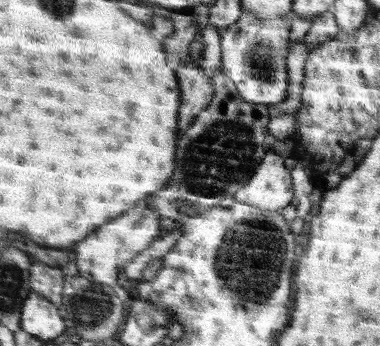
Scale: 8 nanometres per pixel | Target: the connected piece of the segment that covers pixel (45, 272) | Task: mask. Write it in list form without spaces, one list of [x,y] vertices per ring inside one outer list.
[[[32,260],[29,283],[32,291],[55,303],[57,308],[62,305],[62,286],[65,285],[65,278],[58,268]]]

